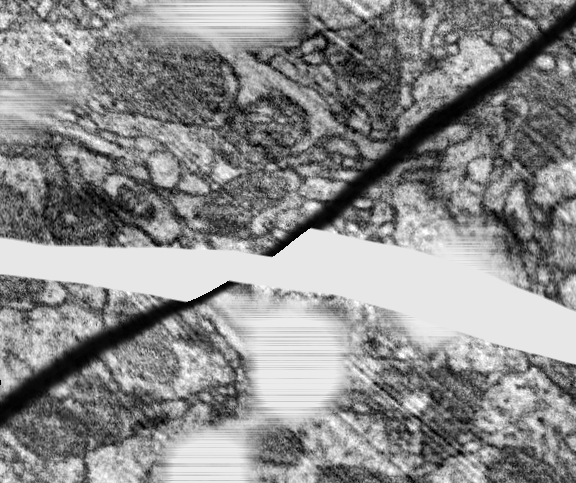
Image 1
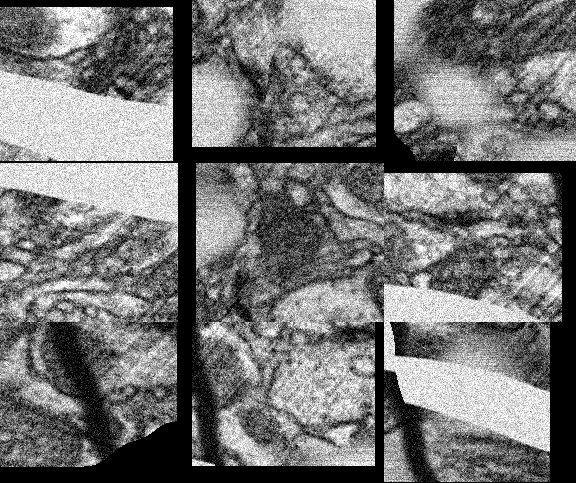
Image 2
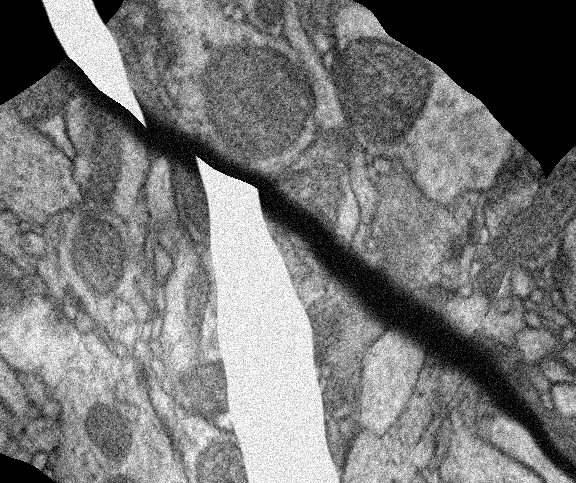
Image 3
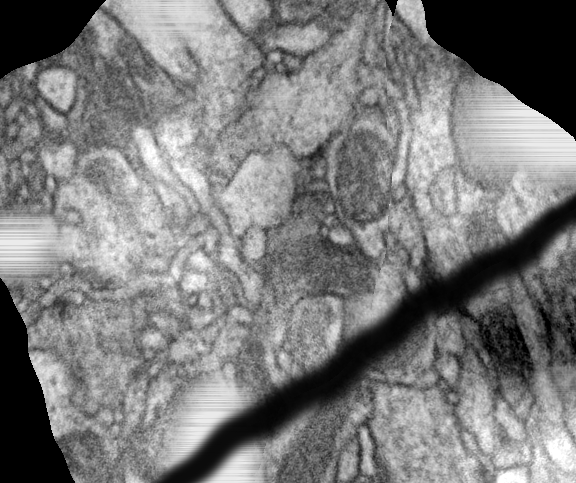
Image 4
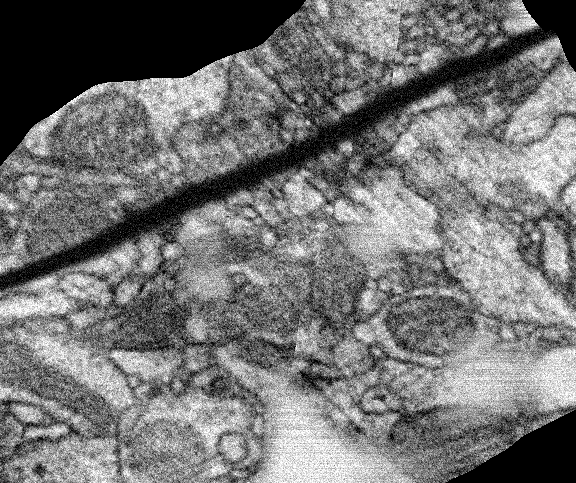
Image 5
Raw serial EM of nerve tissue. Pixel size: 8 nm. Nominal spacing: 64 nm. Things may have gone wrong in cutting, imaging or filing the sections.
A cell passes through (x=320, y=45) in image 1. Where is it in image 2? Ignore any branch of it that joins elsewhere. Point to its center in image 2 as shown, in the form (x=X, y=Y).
(x=358, y=260)

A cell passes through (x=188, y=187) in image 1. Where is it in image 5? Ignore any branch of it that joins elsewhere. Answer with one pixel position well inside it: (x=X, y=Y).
(x=126, y=290)

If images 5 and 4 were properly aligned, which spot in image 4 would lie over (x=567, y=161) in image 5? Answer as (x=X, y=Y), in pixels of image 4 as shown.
(x=208, y=15)

